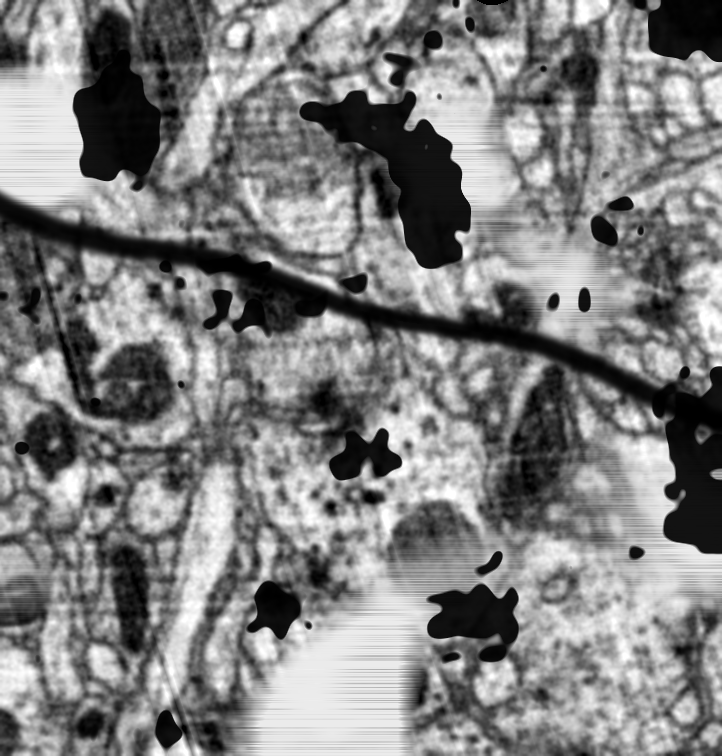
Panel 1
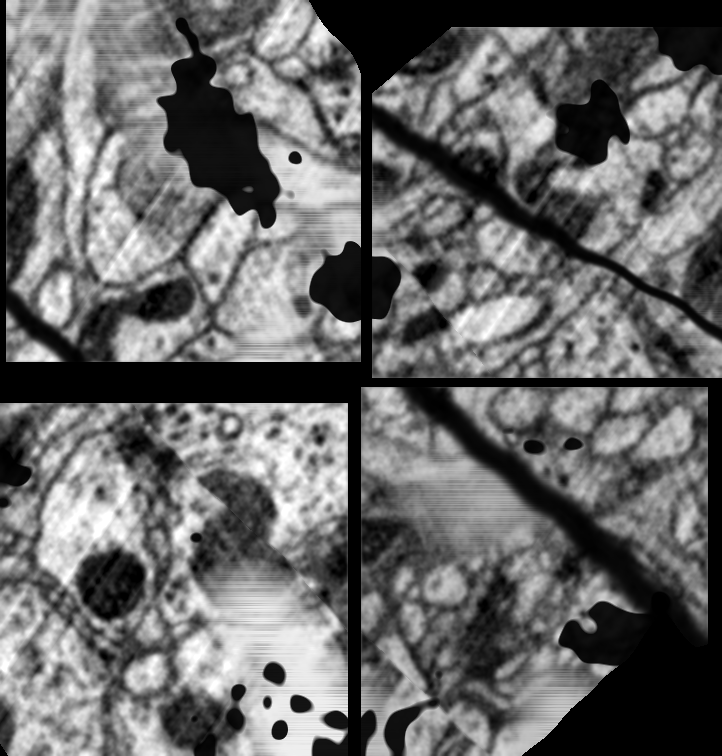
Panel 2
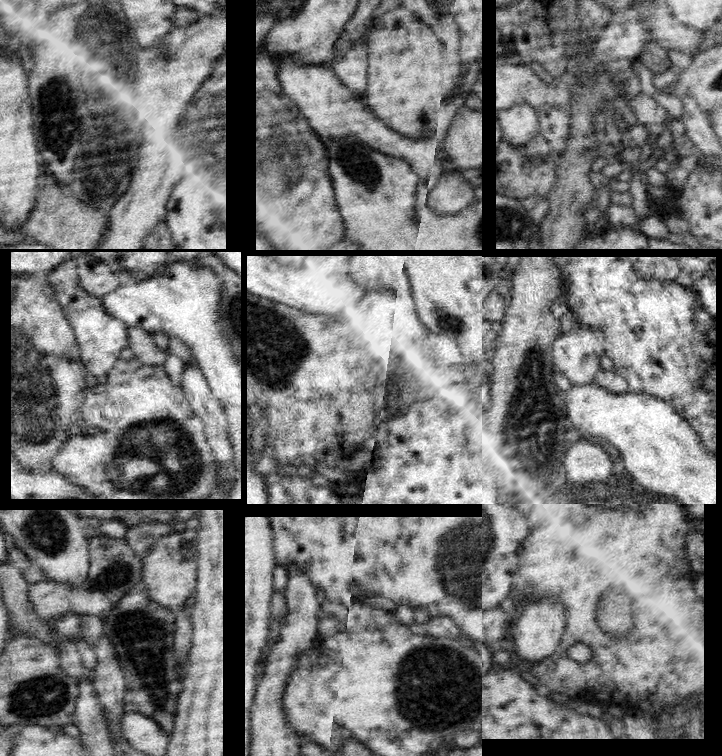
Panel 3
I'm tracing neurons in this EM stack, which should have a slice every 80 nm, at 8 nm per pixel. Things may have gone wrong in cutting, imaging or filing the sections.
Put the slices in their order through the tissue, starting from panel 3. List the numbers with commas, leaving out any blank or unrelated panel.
3, 1, 2

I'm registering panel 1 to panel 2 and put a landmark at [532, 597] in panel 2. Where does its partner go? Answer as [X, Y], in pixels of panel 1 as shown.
[657, 367]

